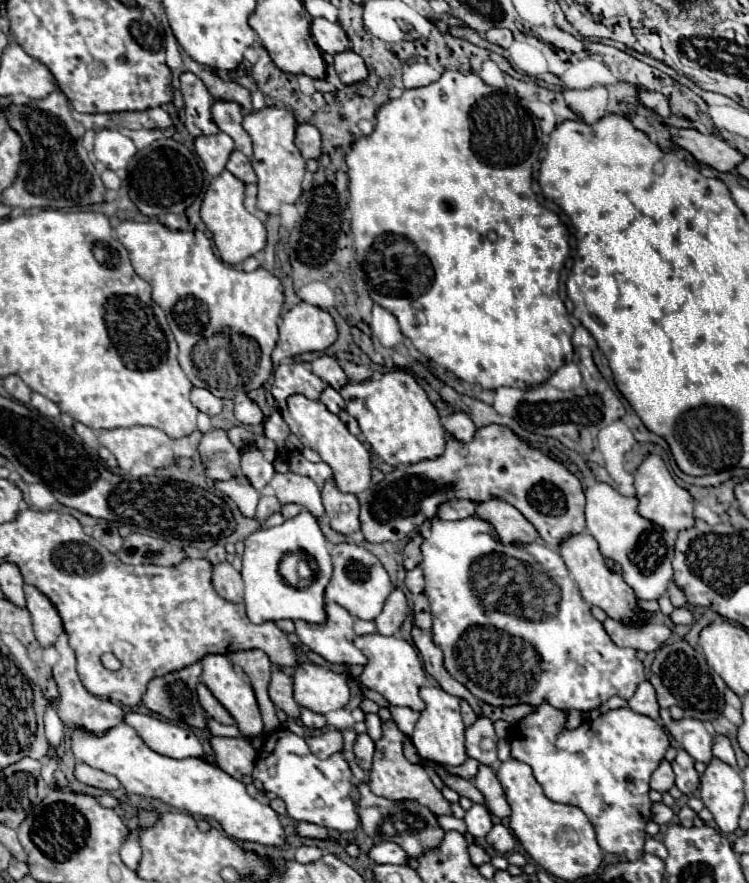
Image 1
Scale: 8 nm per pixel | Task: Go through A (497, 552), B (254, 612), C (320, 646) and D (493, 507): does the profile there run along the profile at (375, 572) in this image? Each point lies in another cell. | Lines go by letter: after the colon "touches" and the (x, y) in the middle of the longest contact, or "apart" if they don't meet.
A: apart
B: touches (331, 573)
C: touches (341, 606)
D: apart

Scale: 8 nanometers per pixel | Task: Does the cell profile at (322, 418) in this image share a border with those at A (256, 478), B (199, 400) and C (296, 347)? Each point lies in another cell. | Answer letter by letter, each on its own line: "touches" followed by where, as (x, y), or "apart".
A: apart
B: apart
C: apart

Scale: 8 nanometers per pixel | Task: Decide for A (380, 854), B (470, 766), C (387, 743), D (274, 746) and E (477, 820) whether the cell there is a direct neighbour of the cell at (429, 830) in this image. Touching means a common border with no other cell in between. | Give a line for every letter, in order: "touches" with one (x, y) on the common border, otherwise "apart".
A: touches (396, 844)
B: apart
C: touches (400, 800)
D: touches (357, 812)
E: apart

